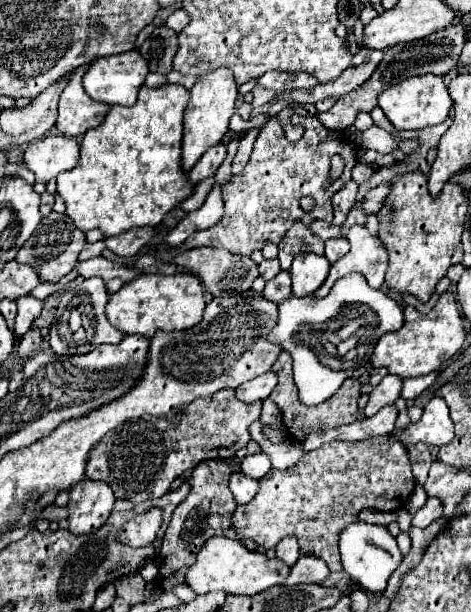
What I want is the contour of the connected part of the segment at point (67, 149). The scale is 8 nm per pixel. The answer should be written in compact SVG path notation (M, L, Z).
M47 135L39 141L33 141L25 155L25 165L37 177L37 181L49 181L63 171L69 171L79 161L79 145L75 137L65 135Z

